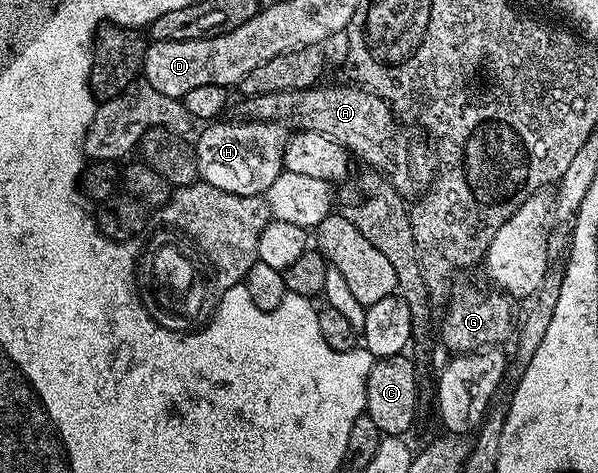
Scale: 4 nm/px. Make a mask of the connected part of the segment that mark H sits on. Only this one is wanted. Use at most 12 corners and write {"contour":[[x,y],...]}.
{"contour":[[209,123],[202,182],[242,199],[284,170],[284,126]]}

